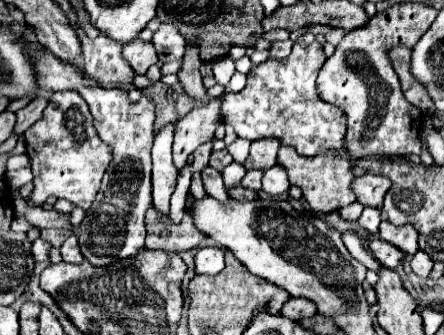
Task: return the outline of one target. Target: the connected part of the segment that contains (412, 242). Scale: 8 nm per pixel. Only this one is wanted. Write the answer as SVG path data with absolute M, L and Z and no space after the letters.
M382 220L380 238L390 240L390 244L396 244L406 254L414 254L418 250L418 232L416 232L416 228L412 228L412 224L396 226L388 220Z

